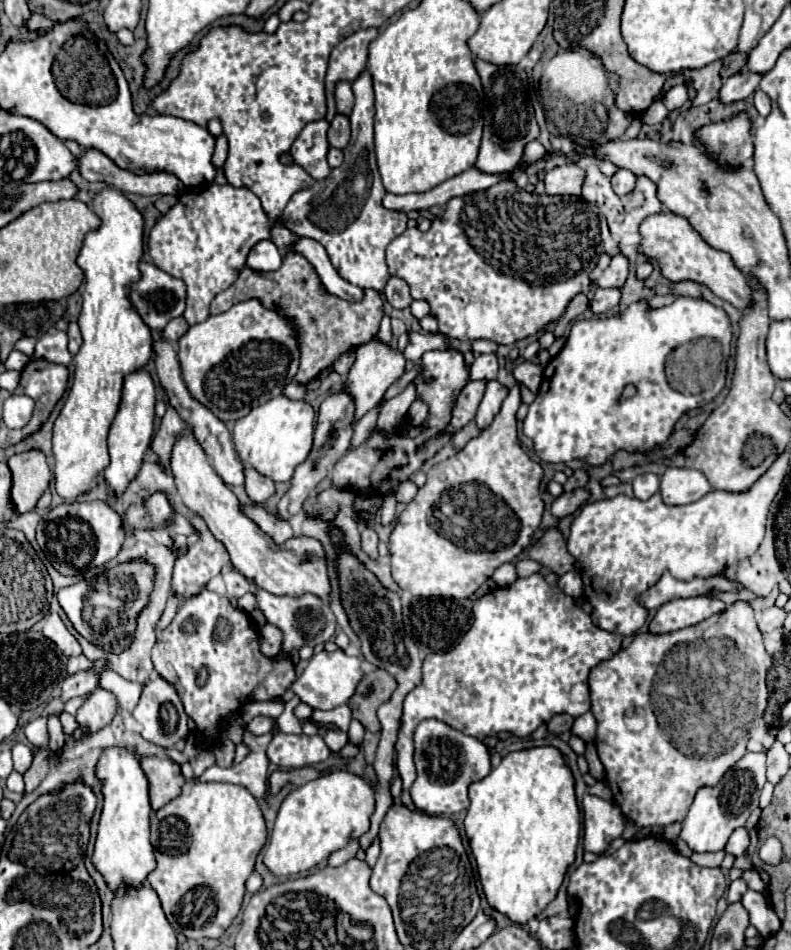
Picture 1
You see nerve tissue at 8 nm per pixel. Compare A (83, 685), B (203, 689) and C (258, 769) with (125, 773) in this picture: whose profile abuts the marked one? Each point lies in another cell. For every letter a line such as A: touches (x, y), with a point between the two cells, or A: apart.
A: apart
B: apart
C: apart

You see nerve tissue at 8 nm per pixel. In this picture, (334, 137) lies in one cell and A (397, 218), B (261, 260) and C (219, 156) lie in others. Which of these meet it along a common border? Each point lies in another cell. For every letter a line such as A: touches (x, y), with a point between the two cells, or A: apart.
A: touches (349, 133)
B: apart
C: apart

